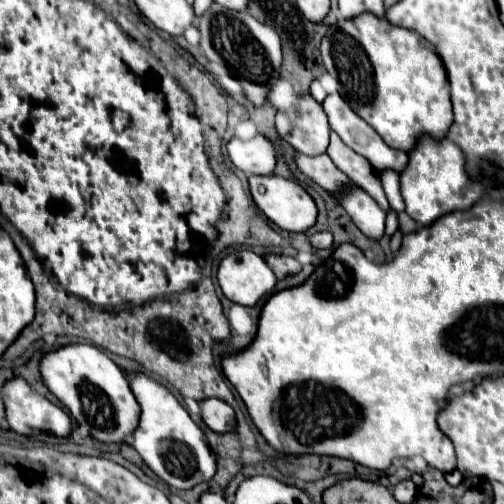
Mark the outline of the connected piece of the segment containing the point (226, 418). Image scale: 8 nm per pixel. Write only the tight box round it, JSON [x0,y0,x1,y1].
[200,399,236,433]

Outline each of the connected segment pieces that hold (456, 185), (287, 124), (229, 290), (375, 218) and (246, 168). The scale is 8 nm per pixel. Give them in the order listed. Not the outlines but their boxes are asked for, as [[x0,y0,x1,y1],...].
[[400,137,486,227],[276,95,328,155],[218,251,276,307],[336,187,386,241],[228,133,278,175]]

